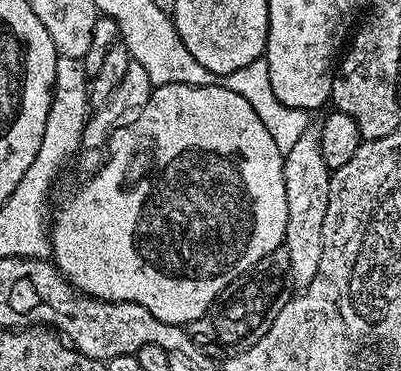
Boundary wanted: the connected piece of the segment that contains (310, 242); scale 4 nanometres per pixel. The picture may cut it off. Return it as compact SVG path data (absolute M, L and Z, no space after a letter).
M311 127L300 135L300 140L292 146L292 151L284 155L284 195L288 195L288 227L284 248L290 260L290 279L299 290L306 289L320 267L320 255L324 251L324 215L328 211L328 191L332 171L326 165L322 154L322 144L318 138L319 130Z

